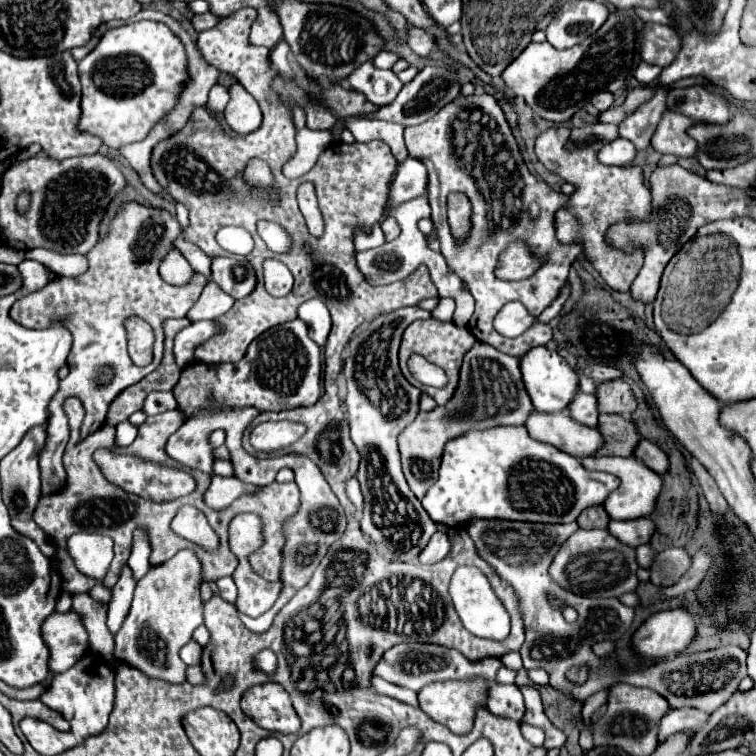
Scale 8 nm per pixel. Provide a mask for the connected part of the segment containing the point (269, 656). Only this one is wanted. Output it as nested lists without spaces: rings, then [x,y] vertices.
[[[271,650],[259,652],[257,658],[255,658],[255,662],[257,662],[257,668],[263,670],[263,672],[267,672],[267,674],[273,674],[275,668],[277,668],[277,658],[275,658],[275,654]]]

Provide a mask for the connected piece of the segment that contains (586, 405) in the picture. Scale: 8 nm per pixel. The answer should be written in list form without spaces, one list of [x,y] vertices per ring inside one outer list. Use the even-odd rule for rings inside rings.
[[[577,392],[571,400],[571,404],[567,406],[567,412],[573,420],[585,424],[585,426],[597,426],[597,398],[593,394],[585,394],[585,392]]]

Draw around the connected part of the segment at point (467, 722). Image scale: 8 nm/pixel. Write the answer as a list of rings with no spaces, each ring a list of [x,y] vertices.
[[[477,676],[475,680],[447,680],[439,684],[429,684],[419,692],[419,708],[431,716],[435,722],[441,722],[447,726],[453,734],[469,734],[477,716],[477,708],[487,706],[487,694],[489,684],[483,680],[483,676]]]

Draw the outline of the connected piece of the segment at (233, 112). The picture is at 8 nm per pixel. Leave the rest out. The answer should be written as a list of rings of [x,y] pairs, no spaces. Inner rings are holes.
[[[233,84],[229,94],[231,100],[223,114],[231,130],[235,130],[241,136],[255,132],[261,126],[261,108],[257,100],[241,84]]]

